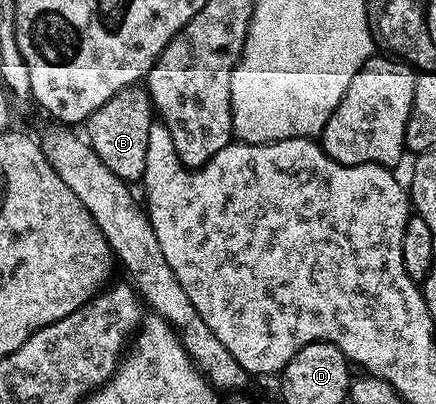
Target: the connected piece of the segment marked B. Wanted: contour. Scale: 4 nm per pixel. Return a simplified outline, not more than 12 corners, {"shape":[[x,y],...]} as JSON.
{"shape":[[147,90],[97,111],[88,146],[110,173],[139,184],[154,108]]}

